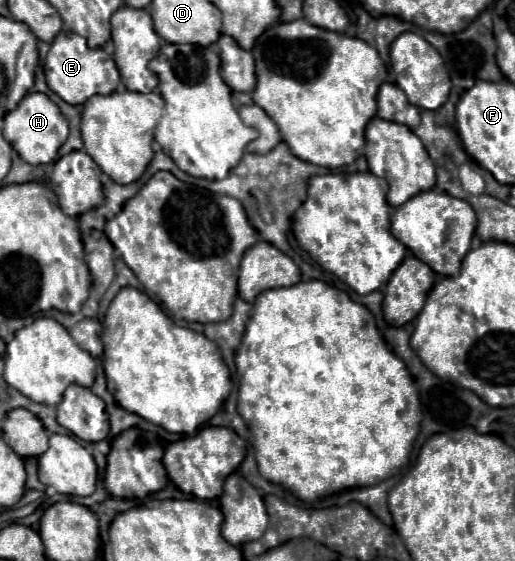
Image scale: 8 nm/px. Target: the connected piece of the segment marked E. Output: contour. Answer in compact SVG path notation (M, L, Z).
M61 31L45 59L45 79L51 91L55 91L69 105L83 105L93 95L109 95L119 85L119 71L111 55L103 49L89 49L87 41L75 33Z

